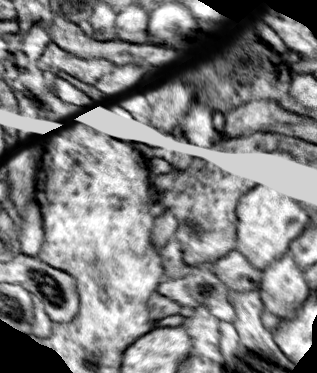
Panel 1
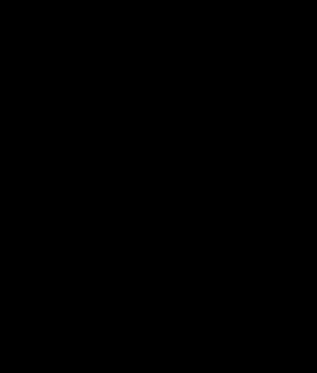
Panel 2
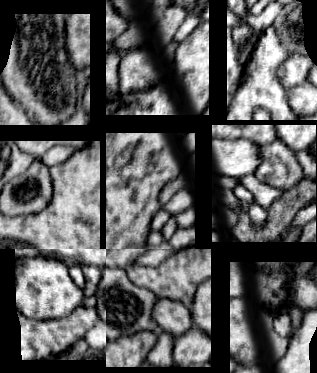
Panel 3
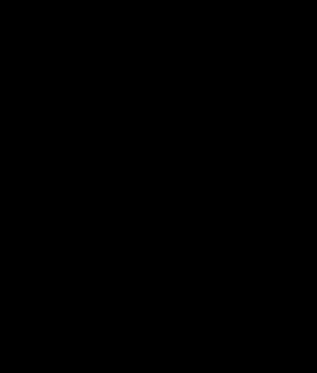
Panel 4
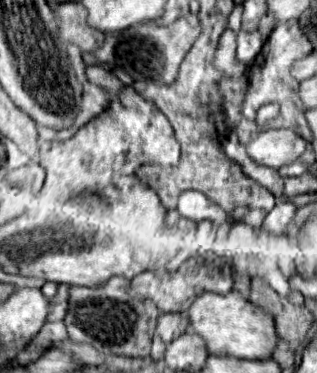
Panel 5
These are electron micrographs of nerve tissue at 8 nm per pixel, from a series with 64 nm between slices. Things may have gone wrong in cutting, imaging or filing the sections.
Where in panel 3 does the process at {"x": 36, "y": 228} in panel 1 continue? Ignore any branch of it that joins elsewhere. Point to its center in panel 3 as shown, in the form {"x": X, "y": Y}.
{"x": 58, "y": 155}

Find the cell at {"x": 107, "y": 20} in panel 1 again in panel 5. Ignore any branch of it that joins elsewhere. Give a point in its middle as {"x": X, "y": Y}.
{"x": 316, "y": 64}

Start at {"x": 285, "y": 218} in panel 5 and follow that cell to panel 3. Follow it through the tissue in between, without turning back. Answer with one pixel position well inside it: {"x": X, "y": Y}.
{"x": 259, "y": 215}

